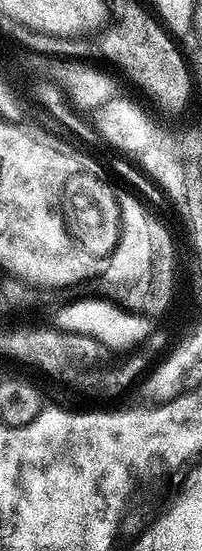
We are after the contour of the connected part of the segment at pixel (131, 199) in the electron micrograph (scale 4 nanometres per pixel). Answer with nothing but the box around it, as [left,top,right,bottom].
[98,190,176,317]

